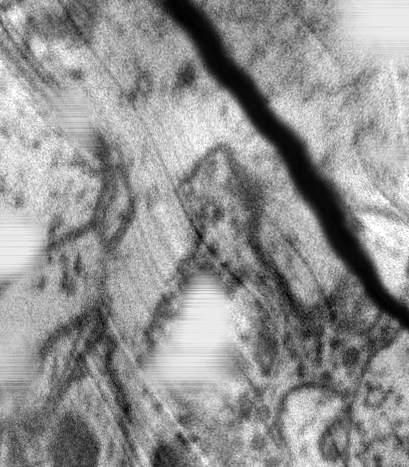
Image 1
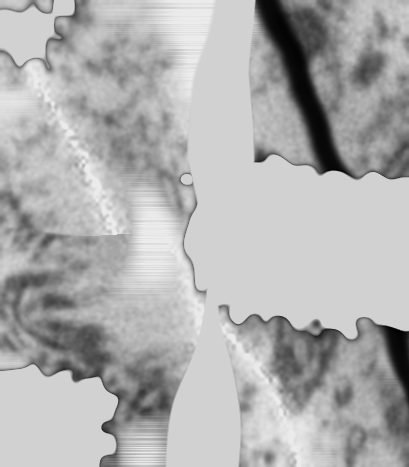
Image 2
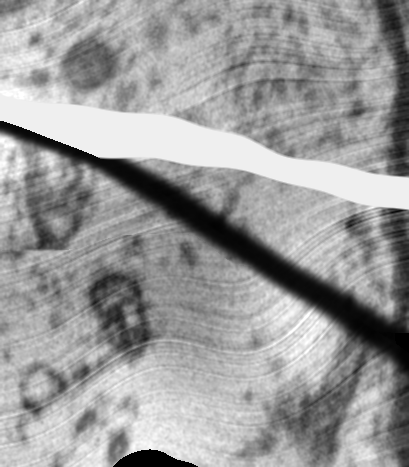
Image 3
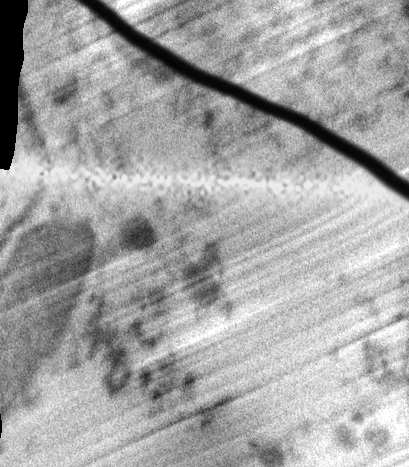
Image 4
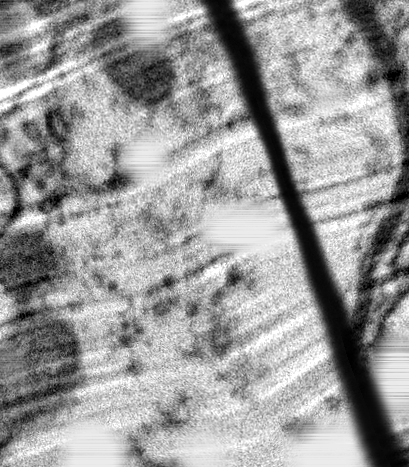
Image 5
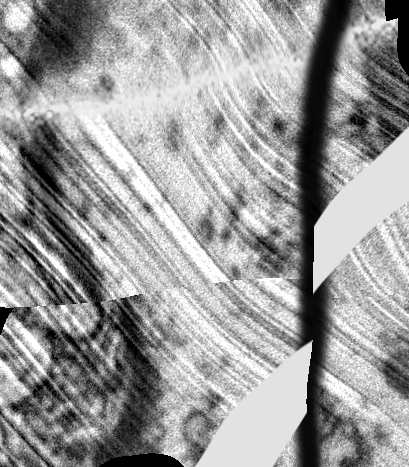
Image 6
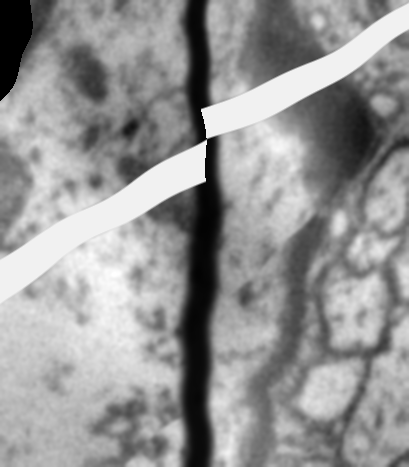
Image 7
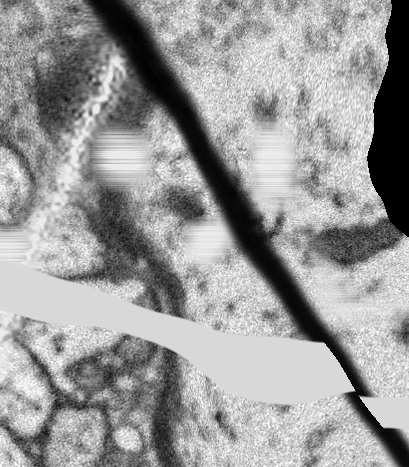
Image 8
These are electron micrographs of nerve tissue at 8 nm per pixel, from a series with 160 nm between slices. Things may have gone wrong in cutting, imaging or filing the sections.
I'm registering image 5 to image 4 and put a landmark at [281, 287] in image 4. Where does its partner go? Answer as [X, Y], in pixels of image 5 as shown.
[300, 292]

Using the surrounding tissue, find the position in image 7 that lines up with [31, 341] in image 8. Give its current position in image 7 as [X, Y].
[338, 380]

